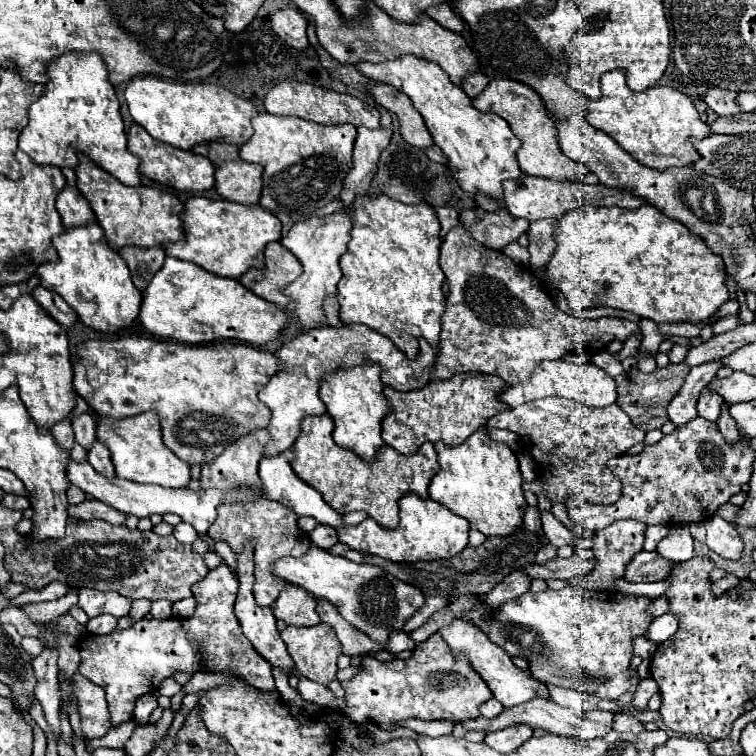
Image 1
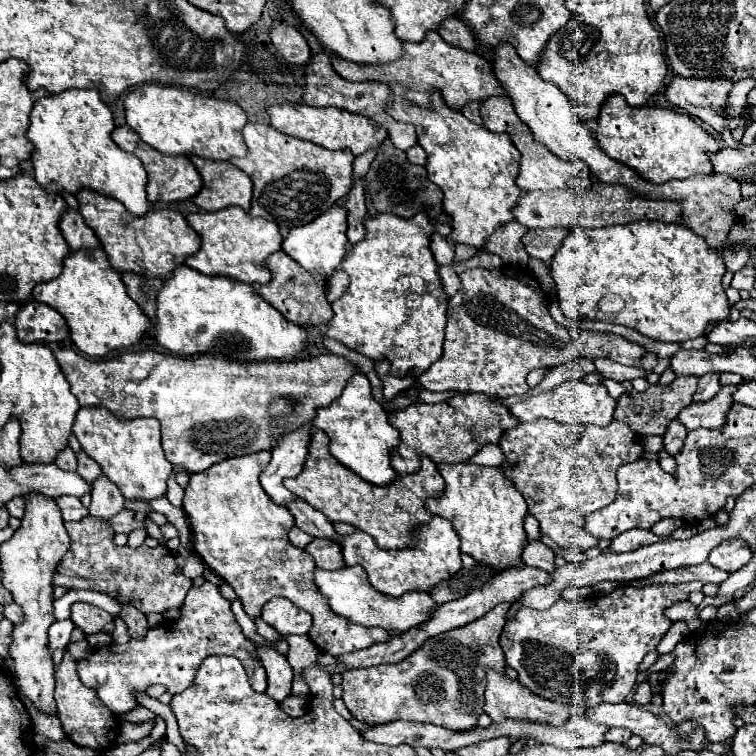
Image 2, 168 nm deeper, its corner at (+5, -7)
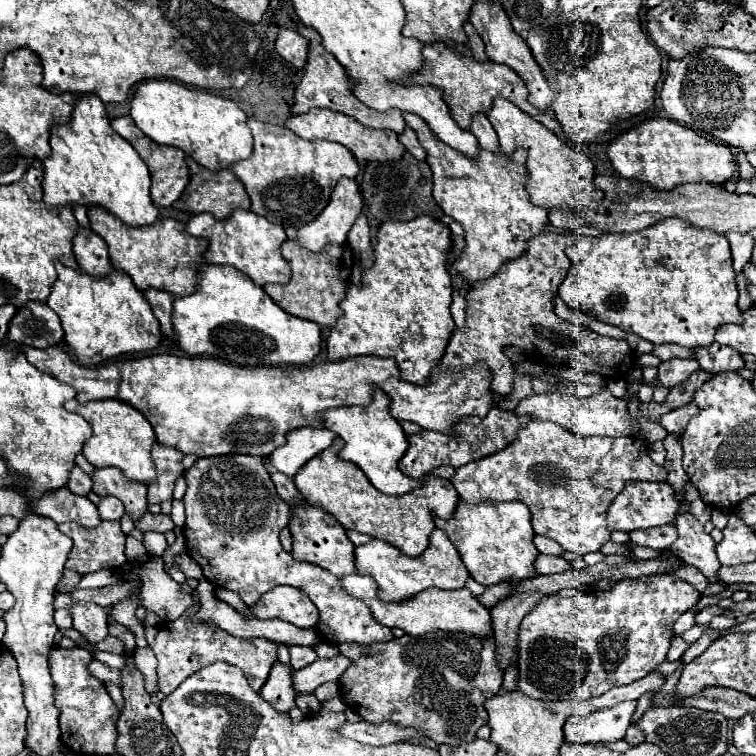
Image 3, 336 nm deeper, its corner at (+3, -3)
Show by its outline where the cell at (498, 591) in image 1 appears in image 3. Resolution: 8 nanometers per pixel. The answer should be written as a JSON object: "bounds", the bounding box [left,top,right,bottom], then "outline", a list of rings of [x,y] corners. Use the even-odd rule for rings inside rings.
{"bounds":[339,632,503,746],"outline":[[[431,632],[423,636],[393,638],[389,642],[379,642],[371,646],[361,644],[339,644],[339,652],[351,660],[349,668],[339,678],[341,698],[347,706],[361,714],[369,724],[393,722],[401,728],[419,728],[423,736],[437,744],[461,746],[475,740],[475,732],[487,724],[485,700],[495,696],[502,688],[503,675],[497,668],[497,650],[493,638],[473,638],[455,632]]]}

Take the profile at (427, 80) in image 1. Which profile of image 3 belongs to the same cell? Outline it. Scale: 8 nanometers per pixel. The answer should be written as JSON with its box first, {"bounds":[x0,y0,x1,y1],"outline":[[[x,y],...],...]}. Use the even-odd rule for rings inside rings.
{"bounds":[403,114,547,284],"outline":[[[403,114],[405,122],[417,132],[421,146],[427,152],[427,164],[431,166],[433,172],[433,198],[437,202],[437,206],[443,210],[443,214],[451,216],[455,222],[459,222],[465,230],[465,240],[467,240],[467,248],[465,252],[459,256],[459,260],[453,262],[453,268],[457,270],[457,274],[461,274],[467,284],[475,284],[479,280],[491,278],[499,272],[499,268],[511,260],[517,260],[519,256],[525,254],[527,250],[527,240],[531,236],[543,234],[545,226],[547,226],[547,210],[531,204],[527,188],[525,188],[525,158],[527,152],[523,148],[517,148],[513,152],[513,156],[505,156],[503,152],[487,152],[481,150],[477,158],[467,158],[465,154],[461,156],[461,152],[453,150],[451,146],[443,144],[425,124],[423,118],[415,116],[415,114]]]}

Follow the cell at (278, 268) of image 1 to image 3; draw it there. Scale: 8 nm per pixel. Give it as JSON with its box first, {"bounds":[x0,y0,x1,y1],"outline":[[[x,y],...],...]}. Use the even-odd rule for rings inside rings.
{"bounds":[265,240,353,328],"outline":[[[285,240],[281,246],[281,252],[293,270],[291,282],[285,286],[267,284],[265,292],[285,312],[289,312],[297,318],[305,318],[305,320],[317,322],[321,326],[333,328],[337,324],[337,318],[341,316],[339,304],[345,300],[349,276],[351,276],[351,268],[353,268],[353,252],[351,252],[349,244],[345,244],[345,246],[331,244],[331,248],[327,248],[327,252],[307,252],[307,248],[299,248],[299,244],[295,244],[295,240]]]}

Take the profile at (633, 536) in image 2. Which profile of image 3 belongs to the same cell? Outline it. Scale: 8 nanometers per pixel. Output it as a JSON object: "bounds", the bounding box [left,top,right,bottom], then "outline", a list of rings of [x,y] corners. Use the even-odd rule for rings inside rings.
{"bounds":[631,524,677,550],"outline":[[[663,524],[659,528],[647,528],[631,532],[631,542],[637,546],[651,546],[657,550],[667,550],[677,540],[677,530],[673,524]]]}

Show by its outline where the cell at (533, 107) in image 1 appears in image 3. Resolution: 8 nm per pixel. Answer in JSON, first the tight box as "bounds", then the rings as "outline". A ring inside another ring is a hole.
{"bounds":[487,98,603,210],"outline":[[[497,98],[493,102],[493,108],[487,114],[487,118],[491,120],[499,136],[501,152],[513,154],[515,148],[527,150],[529,154],[527,156],[527,172],[529,172],[527,190],[535,206],[545,210],[553,210],[561,206],[579,210],[579,208],[597,208],[601,204],[603,190],[595,188],[593,164],[583,152],[573,150],[565,142],[559,142],[559,138],[551,130],[547,130],[543,124],[539,124],[535,118],[531,118],[529,114],[525,114],[505,98]]]}

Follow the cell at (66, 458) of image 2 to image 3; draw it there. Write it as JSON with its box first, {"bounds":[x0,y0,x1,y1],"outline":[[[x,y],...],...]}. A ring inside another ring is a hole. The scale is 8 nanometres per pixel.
{"bounds":[67,466,91,496],"outline":[[[75,466],[73,470],[71,470],[71,474],[69,474],[69,484],[67,484],[67,488],[73,492],[73,494],[77,494],[77,496],[87,496],[89,492],[91,492],[91,478],[79,468],[79,466]]]}

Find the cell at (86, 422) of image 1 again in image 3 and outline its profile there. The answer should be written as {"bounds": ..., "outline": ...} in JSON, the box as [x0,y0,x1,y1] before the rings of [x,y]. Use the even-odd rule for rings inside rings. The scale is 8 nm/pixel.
{"bounds":[93,468,147,520],"outline":[[[97,468],[93,472],[93,492],[97,496],[115,496],[123,502],[131,520],[139,520],[147,512],[147,486],[127,480],[119,468]]]}

